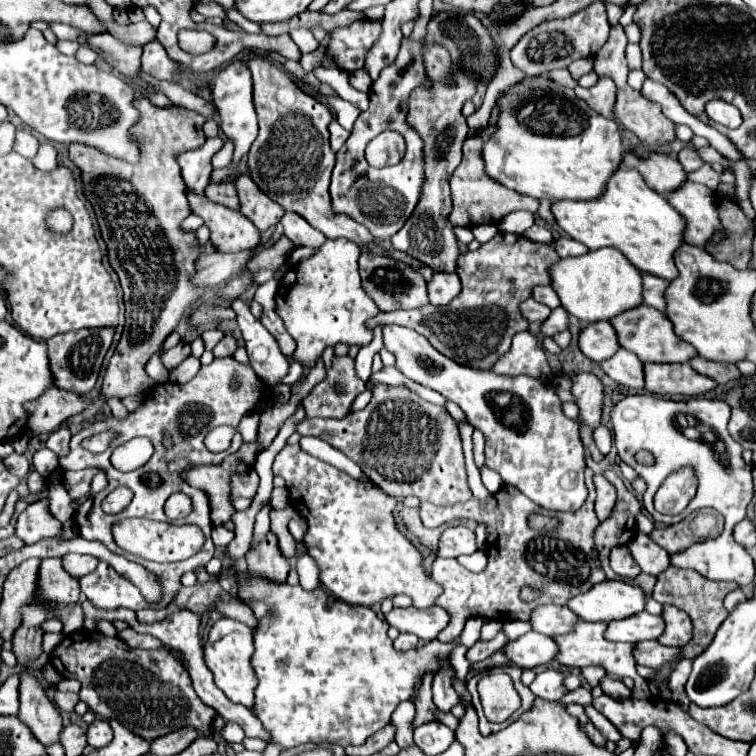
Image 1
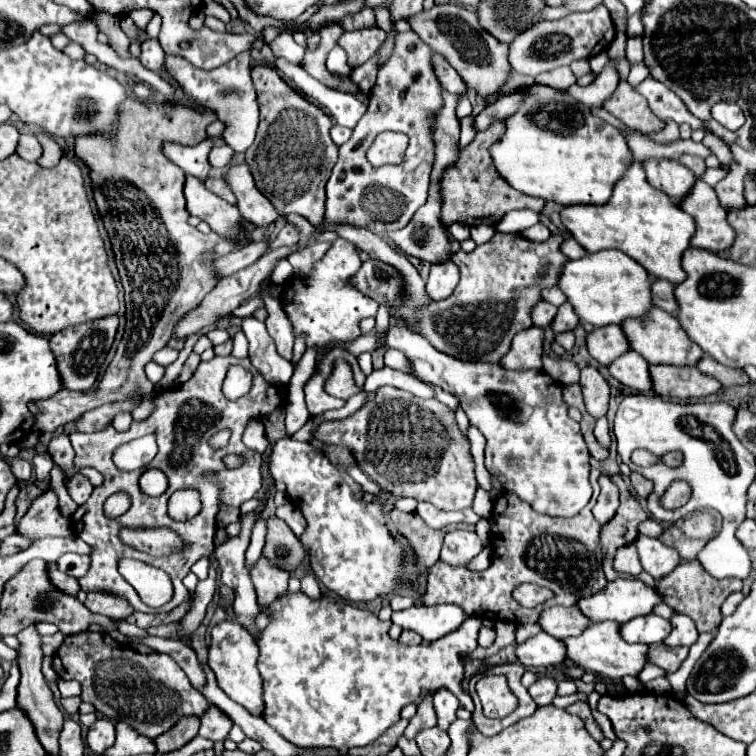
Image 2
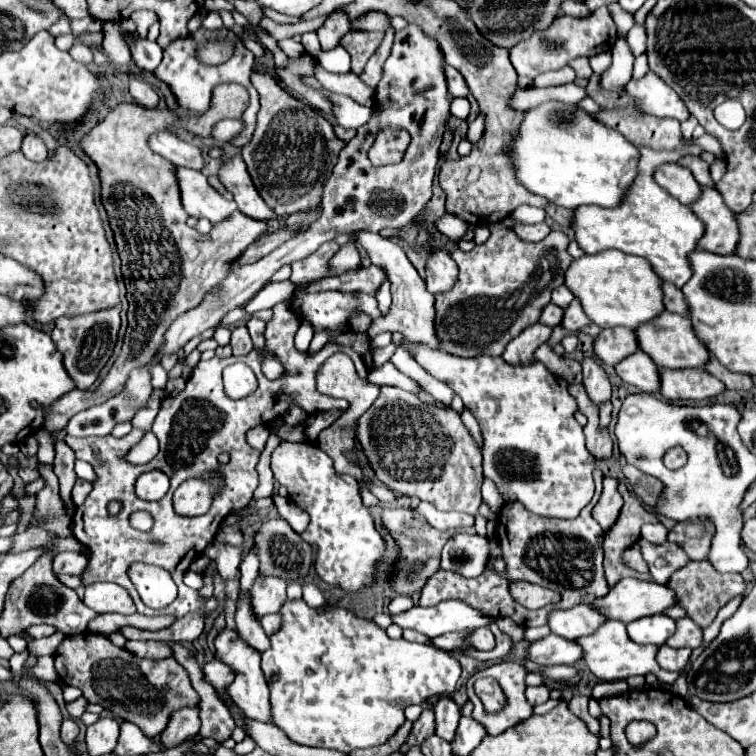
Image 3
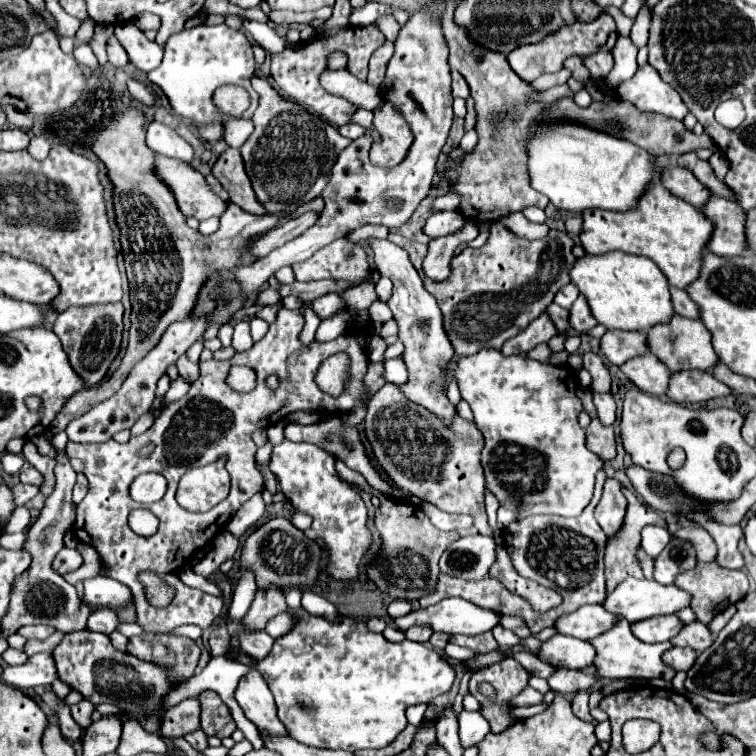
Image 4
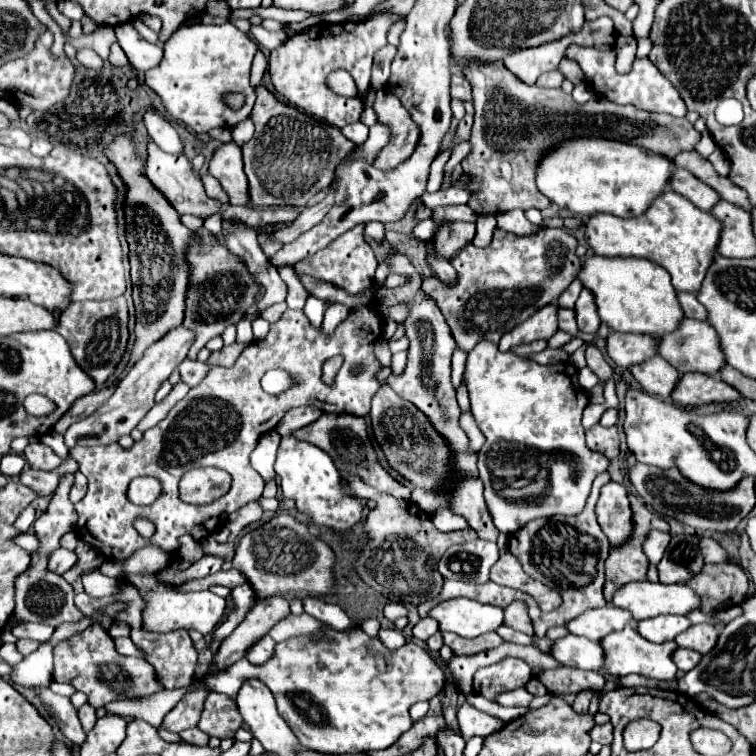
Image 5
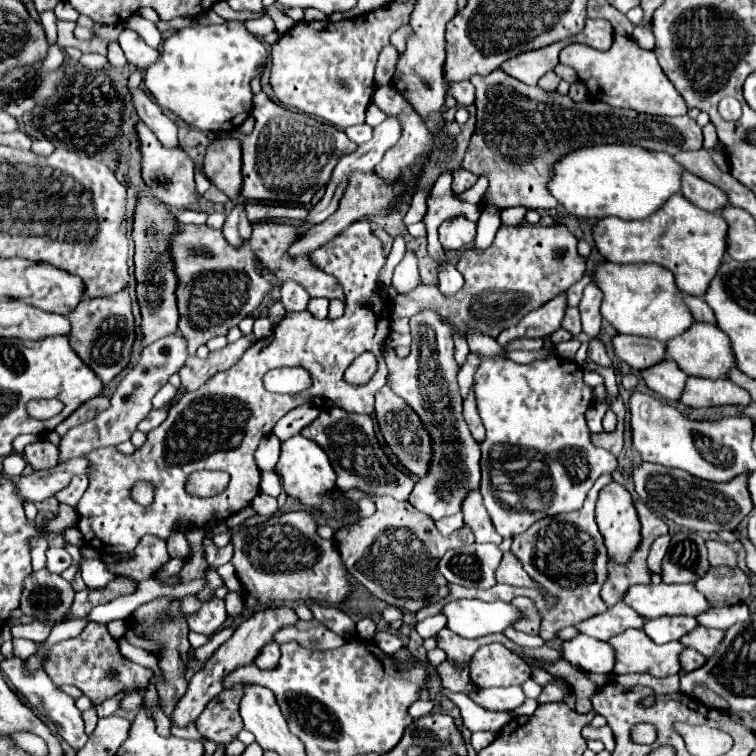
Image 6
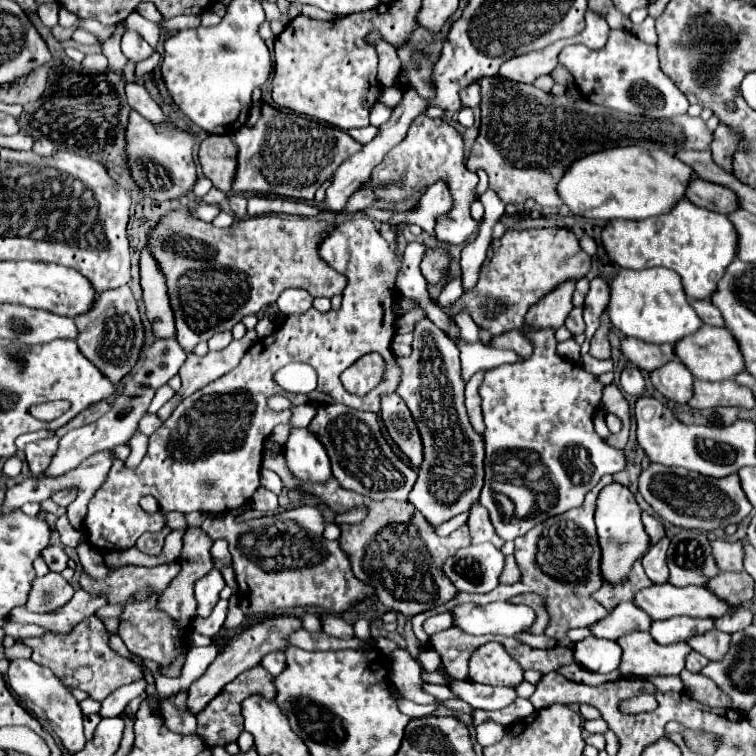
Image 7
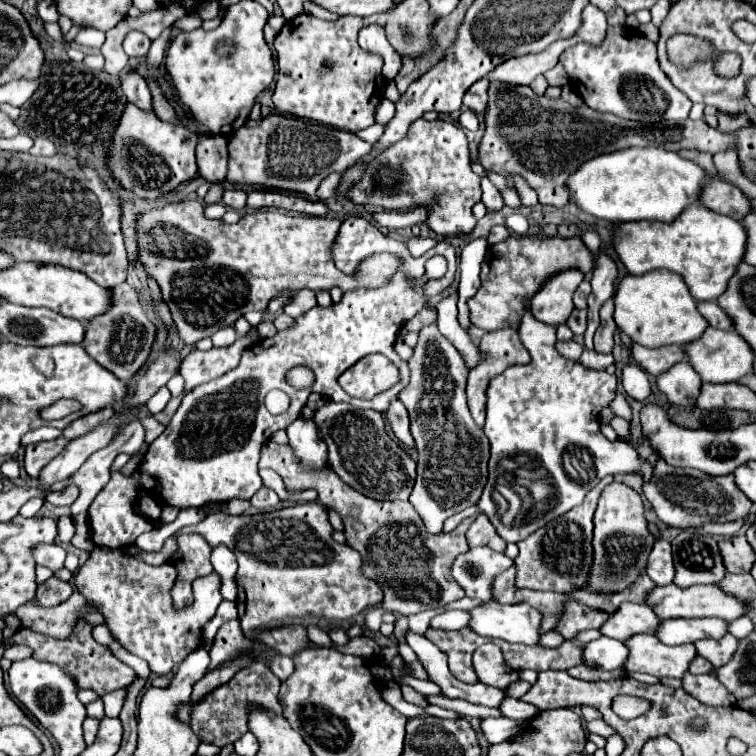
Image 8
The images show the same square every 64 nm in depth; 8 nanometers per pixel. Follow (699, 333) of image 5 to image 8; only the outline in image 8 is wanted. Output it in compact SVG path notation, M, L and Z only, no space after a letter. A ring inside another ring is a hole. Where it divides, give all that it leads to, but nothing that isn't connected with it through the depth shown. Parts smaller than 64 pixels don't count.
M708 328L706 336L694 344L686 344L686 356L688 362L700 372L704 382L738 382L742 376L752 372L754 364L754 352L750 344L734 330L734 332L722 332L716 328Z

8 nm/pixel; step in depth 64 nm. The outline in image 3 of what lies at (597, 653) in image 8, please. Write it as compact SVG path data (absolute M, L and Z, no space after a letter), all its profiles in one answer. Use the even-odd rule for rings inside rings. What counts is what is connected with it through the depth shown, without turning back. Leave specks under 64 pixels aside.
M548 634L546 638L532 642L532 646L528 648L528 658L532 658L536 664L544 664L544 666L552 666L552 664L576 666L584 660L584 652L576 640Z

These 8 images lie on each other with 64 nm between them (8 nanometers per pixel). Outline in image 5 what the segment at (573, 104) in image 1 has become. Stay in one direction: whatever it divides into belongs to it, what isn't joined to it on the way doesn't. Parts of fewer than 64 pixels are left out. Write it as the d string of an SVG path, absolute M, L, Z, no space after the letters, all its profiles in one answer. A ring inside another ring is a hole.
M574 140L574 144L566 144L566 148L558 148L558 152L550 152L546 160L542 160L538 166L536 184L542 194L546 194L560 208L568 208L572 214L594 216L604 212L620 218L632 218L642 216L650 204L666 192L674 170L674 162L666 156L646 152L644 148L636 148L632 144L614 144L610 140Z

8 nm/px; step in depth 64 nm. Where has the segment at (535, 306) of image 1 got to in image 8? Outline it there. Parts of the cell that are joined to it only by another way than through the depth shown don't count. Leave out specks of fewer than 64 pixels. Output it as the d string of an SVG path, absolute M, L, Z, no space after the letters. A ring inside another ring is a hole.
M572 310L566 324L574 334L584 334L584 330L586 330L586 310Z

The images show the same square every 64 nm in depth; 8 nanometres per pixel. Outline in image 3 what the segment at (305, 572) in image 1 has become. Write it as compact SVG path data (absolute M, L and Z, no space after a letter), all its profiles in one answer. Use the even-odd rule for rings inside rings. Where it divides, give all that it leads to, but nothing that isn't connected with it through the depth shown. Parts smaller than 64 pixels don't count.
M306 584L304 586L304 596L302 600L310 606L310 608L324 608L326 606L326 600L322 596L322 592L314 586L314 584Z

